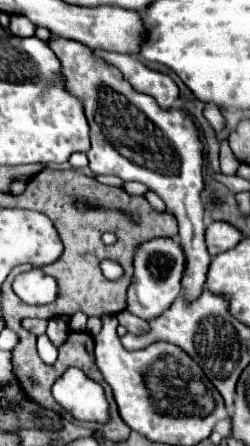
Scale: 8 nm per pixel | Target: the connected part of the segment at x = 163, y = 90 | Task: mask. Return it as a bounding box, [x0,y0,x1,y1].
[93,50,179,110]

